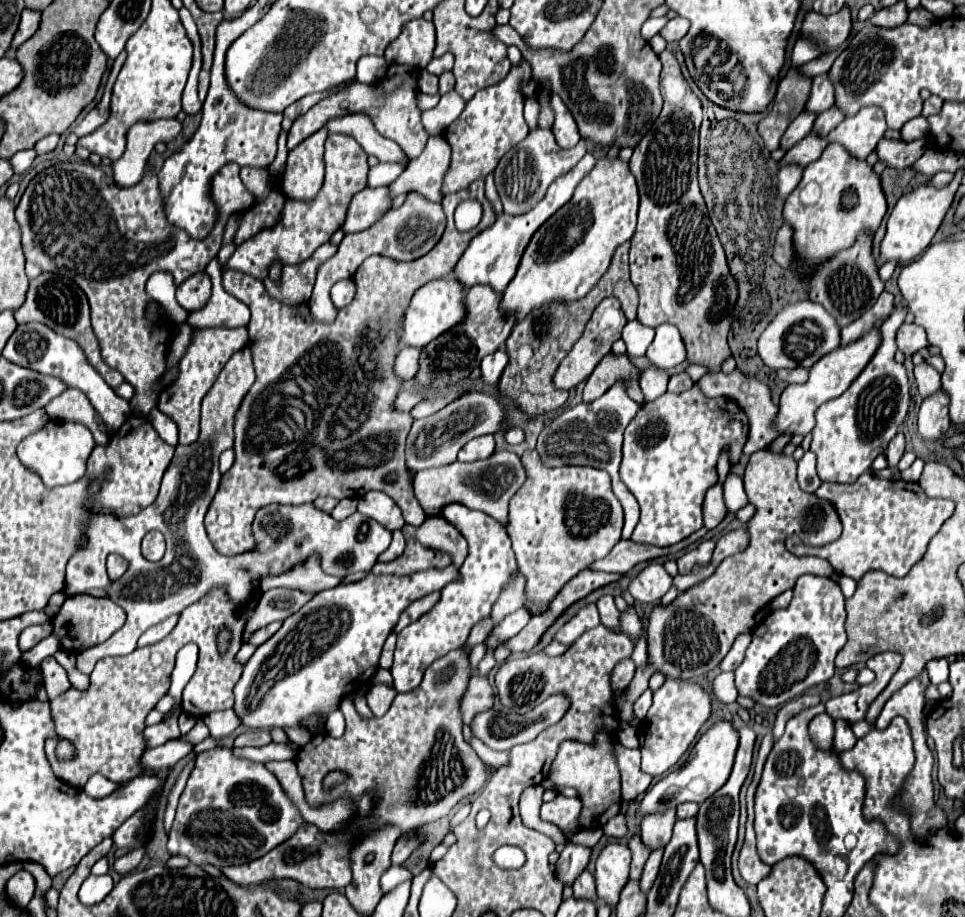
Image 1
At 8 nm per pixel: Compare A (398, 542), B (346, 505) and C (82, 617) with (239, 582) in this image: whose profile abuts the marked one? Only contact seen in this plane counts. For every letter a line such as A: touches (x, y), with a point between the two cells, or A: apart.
A: touches (387, 547)
B: touches (335, 518)
C: touches (118, 629)

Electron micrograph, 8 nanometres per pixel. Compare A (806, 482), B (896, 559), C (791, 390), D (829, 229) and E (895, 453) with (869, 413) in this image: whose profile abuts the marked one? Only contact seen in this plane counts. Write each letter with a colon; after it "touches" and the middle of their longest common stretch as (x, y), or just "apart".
A: touches (816, 465)
B: touches (844, 482)
C: touches (852, 381)
D: apart
E: touches (891, 440)

